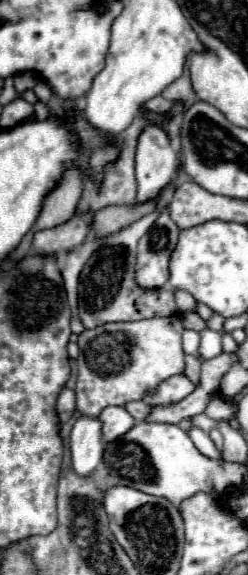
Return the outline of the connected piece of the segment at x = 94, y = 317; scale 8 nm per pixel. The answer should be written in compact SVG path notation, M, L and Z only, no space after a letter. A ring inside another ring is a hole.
M110 247L98 249L82 269L80 275L80 319L86 329L94 329L98 325L110 321L138 321L146 317L170 317L178 311L174 303L174 293L160 289L144 289L136 283L134 277L136 253L130 253L126 247Z

